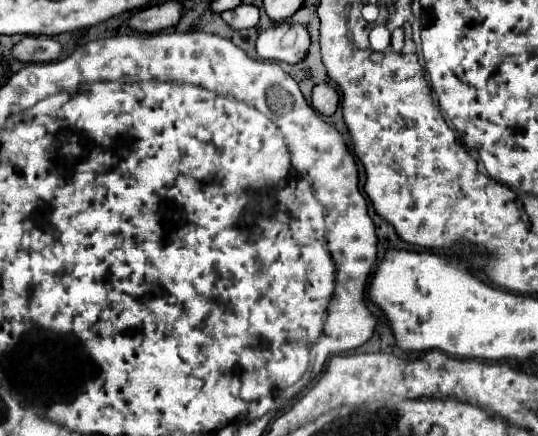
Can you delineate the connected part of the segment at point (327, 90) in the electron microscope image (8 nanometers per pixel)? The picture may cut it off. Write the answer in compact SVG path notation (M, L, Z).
M316 84L312 90L312 106L324 116L332 116L338 108L340 96L330 84Z

